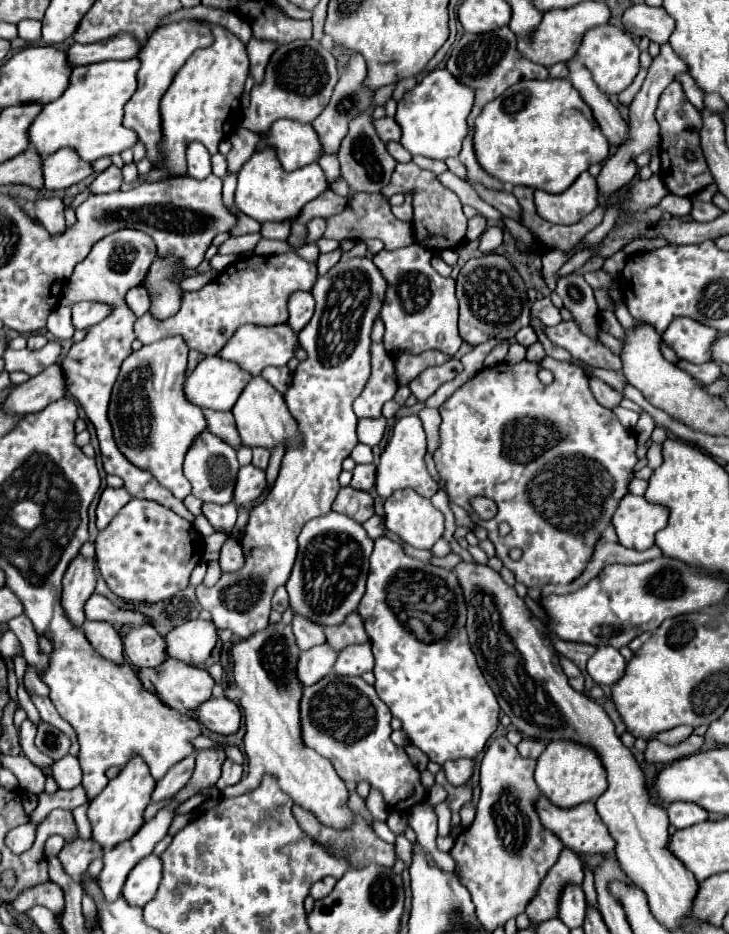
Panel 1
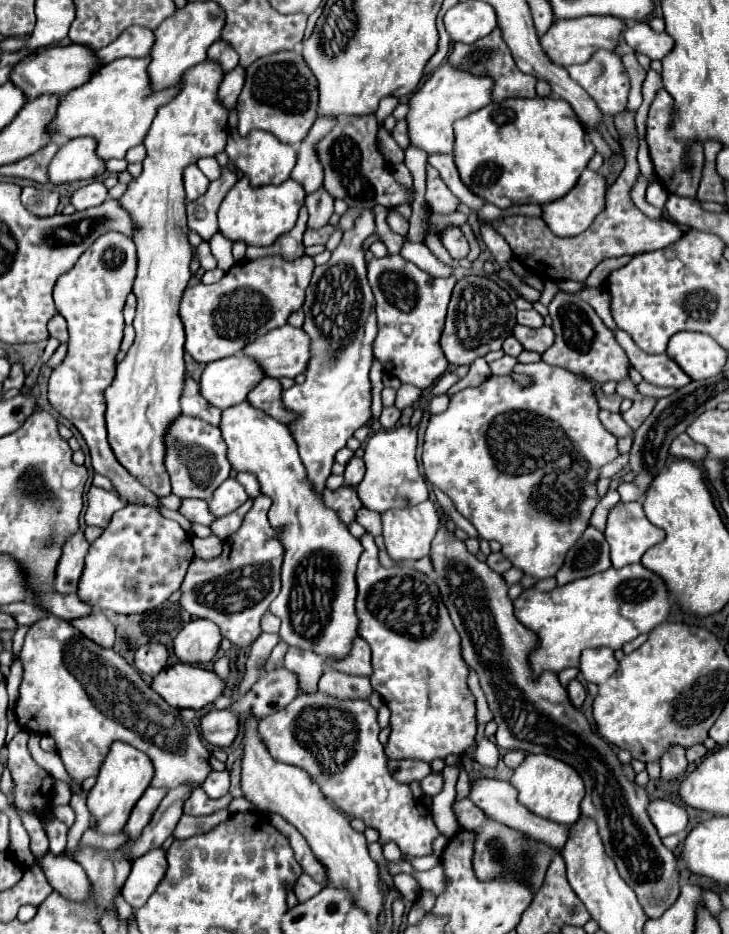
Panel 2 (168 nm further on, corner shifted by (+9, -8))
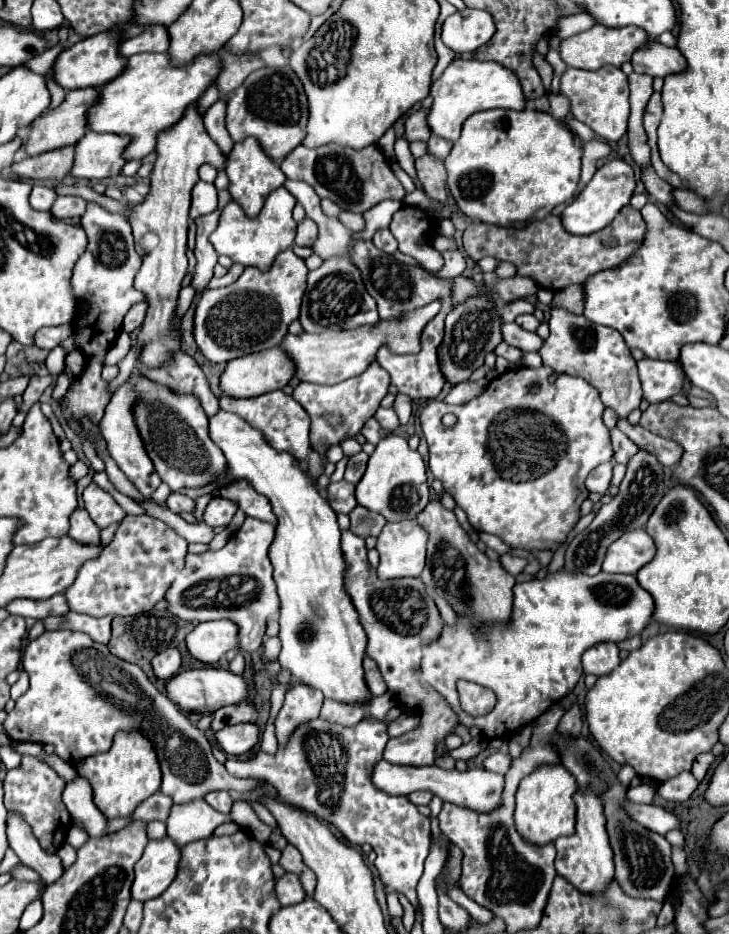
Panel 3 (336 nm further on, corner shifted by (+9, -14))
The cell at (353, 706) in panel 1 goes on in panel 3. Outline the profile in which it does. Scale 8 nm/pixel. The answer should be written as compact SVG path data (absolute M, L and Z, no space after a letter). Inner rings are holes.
M373 716L363 718L357 726L337 726L325 722L325 718L315 718L305 726L297 726L289 736L289 746L279 744L275 754L257 752L249 762L227 760L225 768L237 778L267 780L285 802L335 824L351 844L371 844L377 854L375 868L383 884L395 892L403 892L415 906L415 886L429 852L431 822L407 796L391 796L373 786L373 764L381 760L387 740L387 726Z

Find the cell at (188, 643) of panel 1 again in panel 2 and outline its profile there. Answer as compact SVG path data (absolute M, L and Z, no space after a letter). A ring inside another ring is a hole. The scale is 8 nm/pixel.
M191 620L175 638L175 654L187 664L211 662L221 644L221 630L211 620Z

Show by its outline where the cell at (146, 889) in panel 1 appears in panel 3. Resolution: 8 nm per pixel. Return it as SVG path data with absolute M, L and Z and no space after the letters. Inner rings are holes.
M171 838L151 840L145 846L141 860L135 864L135 880L131 886L131 898L147 902L161 896L177 874L179 848Z

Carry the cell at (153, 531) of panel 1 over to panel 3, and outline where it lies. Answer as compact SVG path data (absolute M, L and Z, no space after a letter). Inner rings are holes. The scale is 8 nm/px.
M125 516L113 540L97 558L85 562L77 580L65 596L73 612L89 616L133 616L149 612L173 584L181 566L185 566L187 542L165 522L151 516Z

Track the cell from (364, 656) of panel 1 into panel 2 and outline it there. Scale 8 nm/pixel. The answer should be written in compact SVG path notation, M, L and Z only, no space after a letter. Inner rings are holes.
M325 670L319 680L319 690L339 700L367 700L373 692L369 680L363 676L349 676L337 670Z

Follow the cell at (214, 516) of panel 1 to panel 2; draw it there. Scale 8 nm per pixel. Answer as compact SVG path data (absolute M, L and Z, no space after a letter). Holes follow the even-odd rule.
M185 498L185 500L181 500L179 512L189 522L199 522L199 524L205 524L205 526L211 526L211 522L215 520L215 516L207 508L207 502L205 500L197 500L197 498Z

